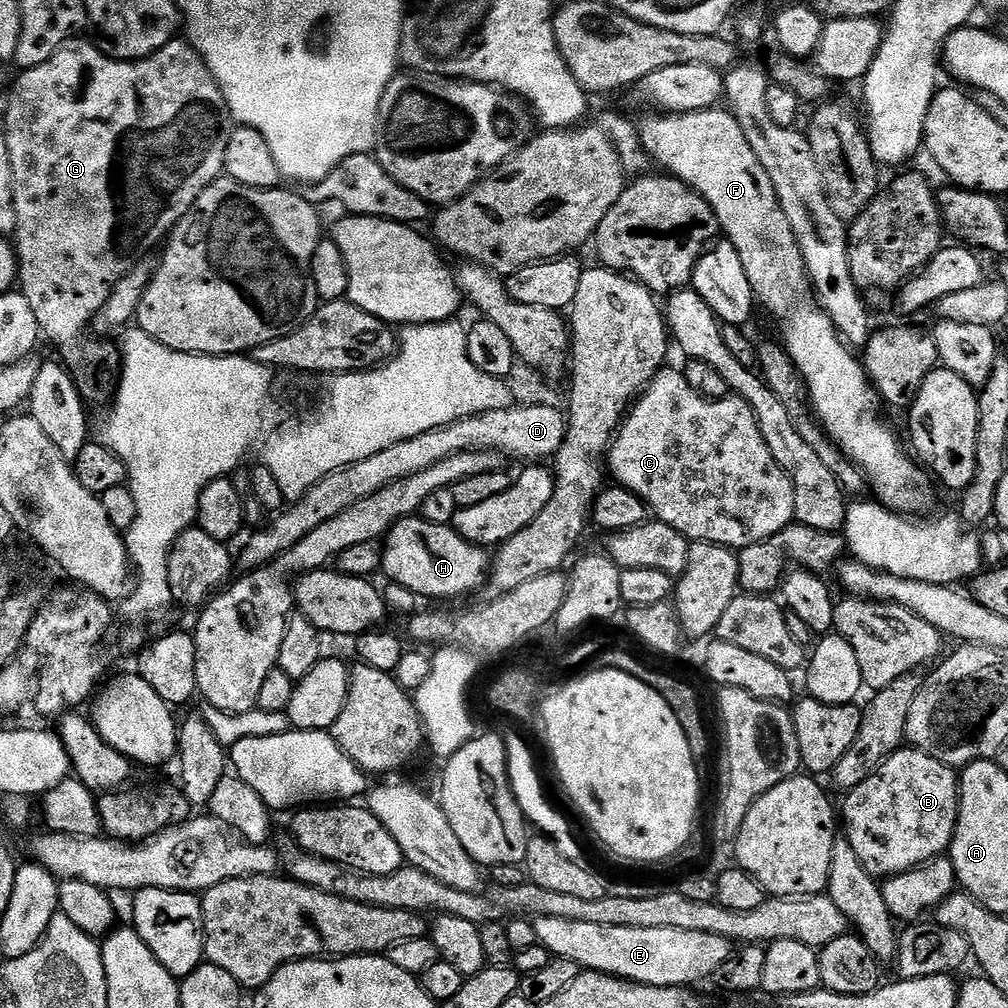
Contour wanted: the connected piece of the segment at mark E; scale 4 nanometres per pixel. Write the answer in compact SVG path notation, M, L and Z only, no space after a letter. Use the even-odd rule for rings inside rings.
M535 917L536 938L553 957L570 958L578 962L581 970L601 972L607 976L618 976L621 980L633 980L646 986L696 986L699 980L715 977L716 971L730 958L734 951L733 941L718 934L702 934L698 930L674 930L659 928L646 930L642 926L598 926L598 922L574 922L574 918Z

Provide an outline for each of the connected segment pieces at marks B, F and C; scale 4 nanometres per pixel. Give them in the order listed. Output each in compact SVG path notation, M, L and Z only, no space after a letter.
M905 746L891 756L885 764L862 786L851 789L842 808L842 832L854 846L858 862L866 866L871 876L887 878L918 868L921 864L943 856L952 847L956 833L956 819L960 813L960 785L958 776L949 765L938 762L930 754L920 752L914 747Z
M727 110L652 115L656 116L639 121L638 124L644 151L664 167L661 169L667 175L675 176L682 183L691 186L702 198L706 198L706 202L714 210L721 233L731 242L734 250L738 250L738 258L742 258L742 266L746 266L746 278L750 278L750 286L759 307L765 308L774 319L780 320L784 349L788 351L794 366L806 382L810 407L821 428L828 433L829 440L863 472L870 492L872 488L871 495L885 508L901 514L931 513L931 508L936 504L937 485L933 477L913 459L909 449L900 445L891 426L884 424L880 417L881 401L869 381L863 363L858 359L857 353L841 340L834 322L830 322L830 318L820 308L814 295L812 279L808 277L804 259L798 250L794 230L790 230L790 222L786 222L786 214L782 214L782 206L770 182L770 174L766 174L766 170L762 170L762 162L754 158L754 150L750 150L750 142L746 142L742 126L738 126L732 113Z
M665 366L661 368L660 373L648 383L647 388L640 393L638 399L628 409L623 424L620 425L620 429L612 438L612 445L608 447L606 468L611 479L613 476L616 479L613 481L619 487L630 490L635 496L642 497L648 506L649 513L655 519L660 520L666 526L674 526L674 530L678 530L689 542L725 544L727 548L739 550L770 539L774 534L778 534L778 530L782 530L796 519L794 514L794 486L790 482L786 470L782 470L782 466L776 461L774 454L770 452L770 446L766 446L766 438L762 436L762 430L758 426L758 418L754 414L754 410L741 396L735 394L723 396L721 400L707 400L705 396L698 394L698 390L694 390L694 386L690 386L690 382L686 382L684 373L679 367Z

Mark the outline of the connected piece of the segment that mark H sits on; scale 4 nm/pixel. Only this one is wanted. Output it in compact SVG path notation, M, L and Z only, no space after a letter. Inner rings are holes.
M419 515L408 516L388 531L386 547L383 549L383 575L388 575L400 588L413 592L416 596L433 596L436 600L448 600L451 596L464 596L485 583L490 567L490 556L481 545L472 544L456 533L456 529L447 524L426 522Z

